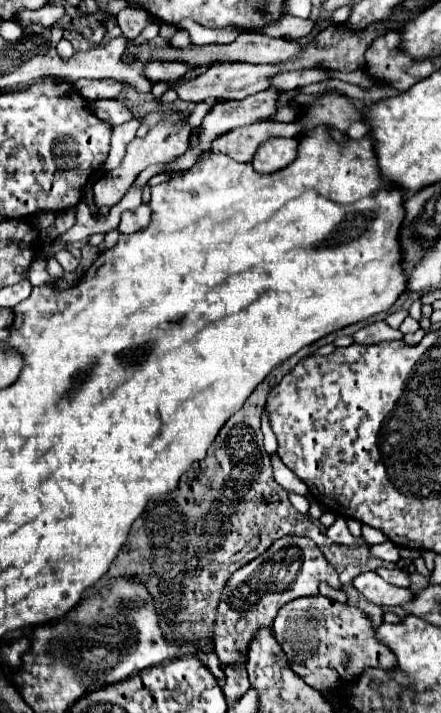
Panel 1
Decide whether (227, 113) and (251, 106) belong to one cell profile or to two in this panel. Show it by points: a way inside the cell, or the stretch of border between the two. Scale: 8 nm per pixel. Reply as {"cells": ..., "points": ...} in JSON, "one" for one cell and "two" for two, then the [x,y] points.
{"cells":"one","points":[[240,120]]}

